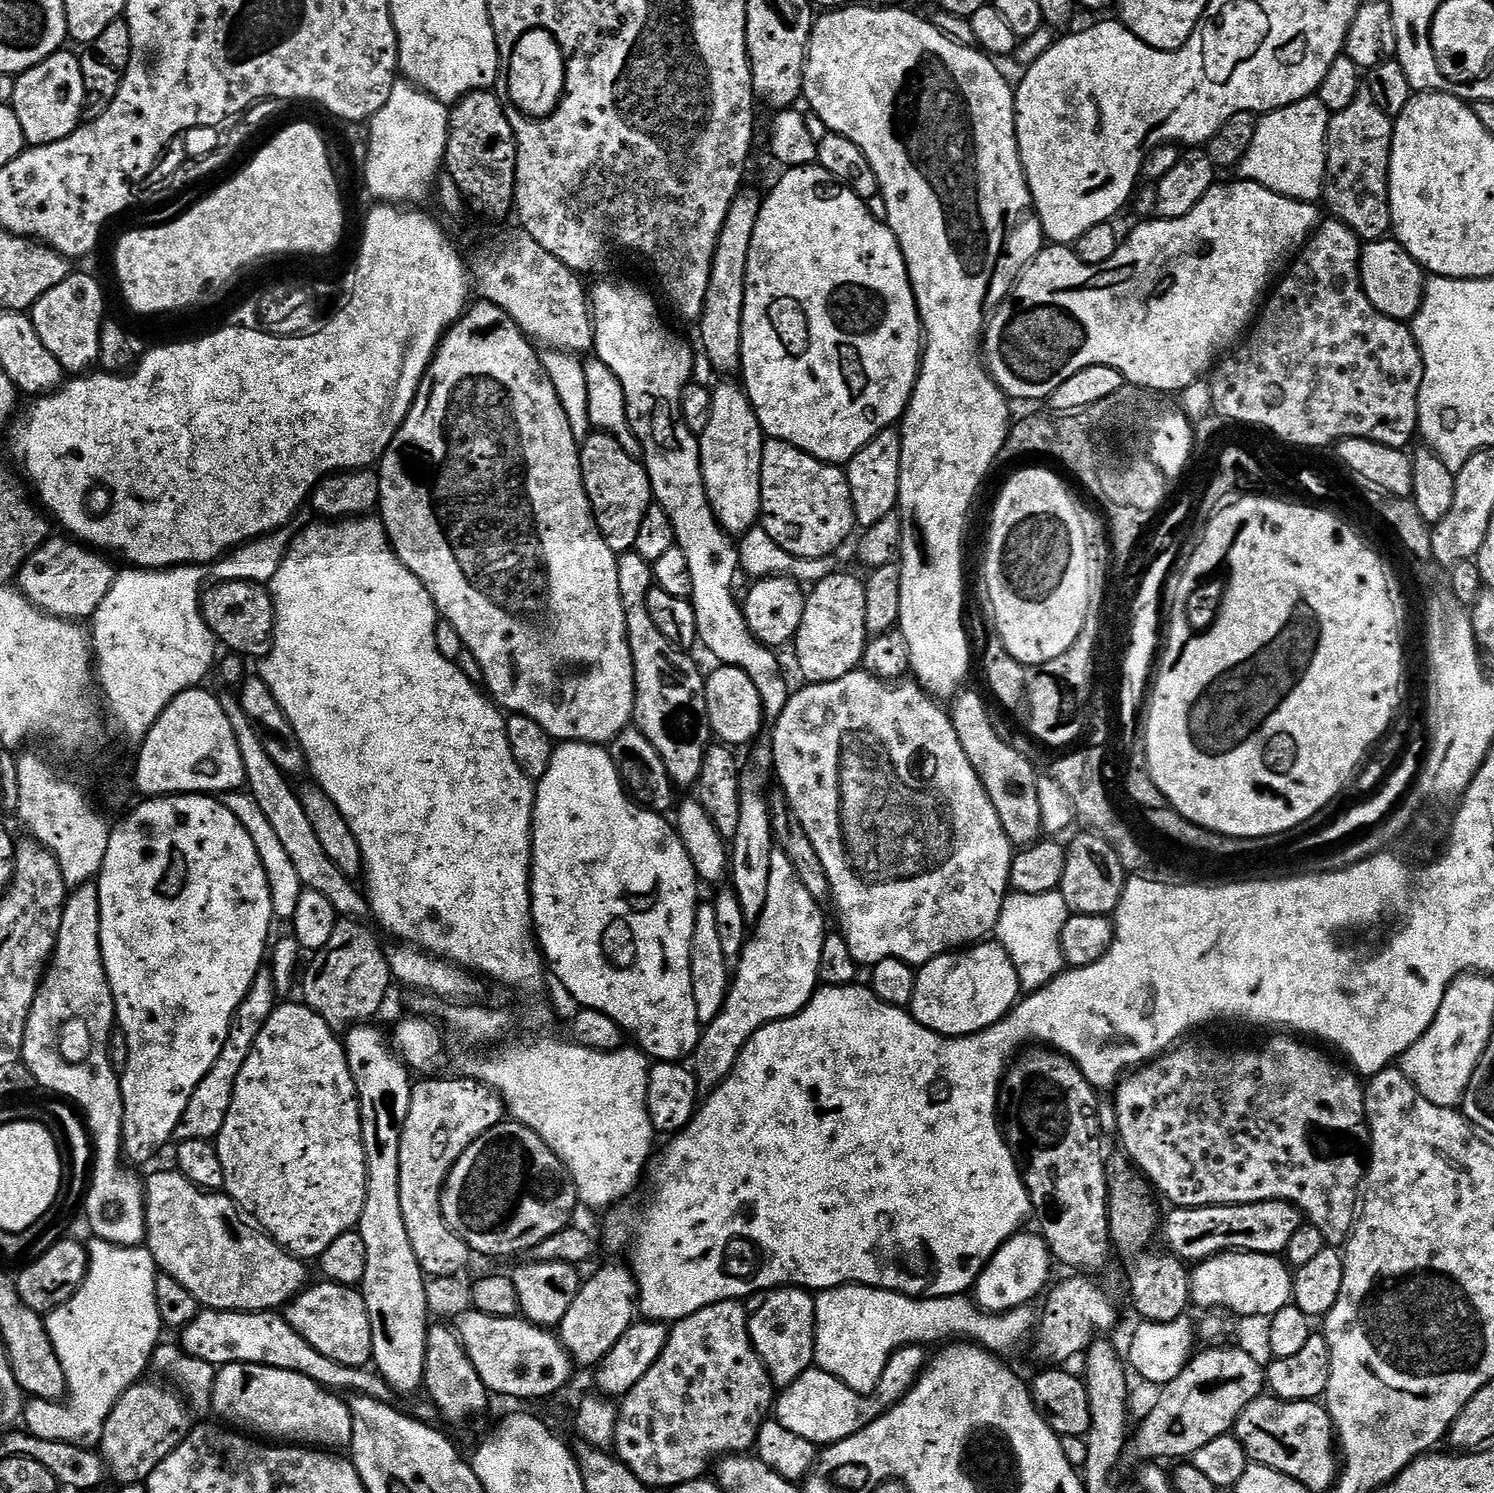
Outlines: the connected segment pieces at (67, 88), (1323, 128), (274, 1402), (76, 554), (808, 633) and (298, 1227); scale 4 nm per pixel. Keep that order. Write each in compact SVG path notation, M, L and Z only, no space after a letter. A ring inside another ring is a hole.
M61 50L38 62L30 70L15 77L10 107L18 114L18 123L22 125L22 134L31 147L46 146L66 138L80 127L84 112L84 79L79 55L74 51Z
M1316 96L1263 113L1256 121L1254 142L1238 165L1239 179L1252 180L1291 200L1319 201L1324 194L1329 119L1328 108Z
M225 1364L216 1374L211 1411L217 1412L221 1421L272 1442L291 1442L296 1446L315 1446L320 1450L344 1450L352 1443L350 1410L343 1399L340 1401L328 1391L332 1390L290 1370L278 1370L265 1364Z
M50 538L38 550L34 550L34 554L30 554L28 561L20 567L18 587L29 602L41 608L43 612L49 612L51 616L57 616L63 620L88 622L98 610L98 606L102 606L102 598L110 594L110 586L116 581L118 572L117 569L112 569L112 564L108 561L111 559L107 555L71 538L63 539Z
M832 572L824 576L805 595L802 626L794 641L796 664L809 684L834 682L857 671L864 659L864 647L870 639L866 630L866 590L861 577L848 572Z
M281 1003L272 1011L266 1026L262 1026L262 1034L258 1034L254 1042L254 1050L250 1050L250 1058L246 1058L246 1066L242 1066L242 1074L238 1074L234 1098L230 1102L230 1114L226 1114L226 1122L222 1122L222 1130L217 1134L214 1143L218 1150L218 1158L222 1158L223 1191L291 1256L297 1256L305 1262L319 1261L320 1255L328 1249L330 1242L334 1242L334 1238L342 1238L342 1234L353 1231L359 1225L362 1206L366 1206L368 1181L366 1154L362 1142L360 1098L356 1095L354 1078L350 1074L348 1056L344 1053L341 1037L307 1004Z

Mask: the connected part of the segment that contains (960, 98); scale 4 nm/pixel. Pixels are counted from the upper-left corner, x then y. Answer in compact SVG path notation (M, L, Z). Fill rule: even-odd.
M845 6L821 11L815 17L804 67L802 96L805 101L808 99L807 107L814 114L818 114L822 122L826 122L830 132L837 132L850 138L850 142L854 142L854 146L858 146L862 154L870 158L870 166L874 166L874 174L880 183L880 194L886 200L889 214L887 225L896 235L896 241L900 244L904 255L904 261L908 267L908 281L911 282L914 290L920 323L924 330L920 377L916 380L908 408L904 411L904 419L898 428L902 442L898 505L902 522L902 546L898 557L902 578L902 610L898 627L902 630L902 634L906 634L906 643L910 645L911 675L916 683L925 688L934 698L955 697L956 693L965 687L964 679L967 678L968 667L972 664L972 648L968 645L968 632L964 629L964 531L968 528L968 511L976 500L980 480L986 479L988 471L998 464L1000 451L1008 437L1008 430L1014 423L1011 408L1013 405L1009 397L1005 396L996 385L994 378L988 373L988 365L984 362L982 355L984 330L992 313L1012 291L1020 273L1046 246L1046 237L1040 220L1036 217L1036 207L1032 205L1032 195L1020 161L1020 151L1016 141L1014 88L1011 83L1008 85L1007 78L1000 73L1000 68L996 64L999 63L979 47L951 40L945 32L936 28L931 19L924 17L923 20L922 17L907 12L903 6L894 8Z

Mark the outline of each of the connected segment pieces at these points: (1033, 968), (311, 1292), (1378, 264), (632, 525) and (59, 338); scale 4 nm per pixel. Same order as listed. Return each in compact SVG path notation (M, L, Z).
M1059 890L1046 894L1009 891L1007 898L1002 902L994 936L1006 950L1006 954L1010 954L1010 962L1014 962L1018 982L1025 993L1036 992L1065 971L1062 930L1069 915L1066 898Z
M319 1283L305 1288L288 1303L282 1312L284 1319L310 1342L310 1346L314 1346L314 1350L318 1350L318 1354L326 1354L333 1365L340 1367L341 1364L344 1368L371 1365L372 1331L363 1292L350 1284Z
M1385 238L1365 243L1360 254L1360 277L1366 298L1370 298L1383 316L1408 322L1419 310L1424 297L1426 272L1399 240Z
M593 431L579 445L579 450L586 498L606 546L617 554L633 551L638 542L642 518L646 518L646 510L650 510L654 502L647 470L637 457L626 454L624 447L609 432Z
M80 270L73 271L66 282L58 282L54 290L42 294L30 309L32 325L42 338L42 346L58 358L65 373L84 374L100 359L100 331L106 319L104 313L104 292L92 276Z

